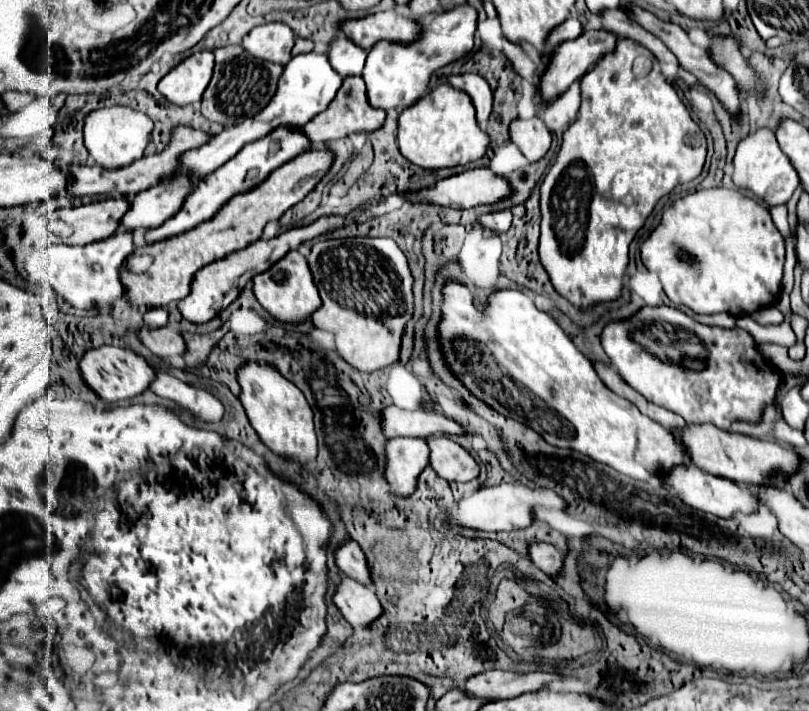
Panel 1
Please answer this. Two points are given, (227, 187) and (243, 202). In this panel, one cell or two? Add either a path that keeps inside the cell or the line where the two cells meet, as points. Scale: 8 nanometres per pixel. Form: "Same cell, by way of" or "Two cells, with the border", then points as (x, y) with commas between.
Two cells, with the border (192, 229), (212, 219), (234, 195), (251, 191), (254, 187), (261, 185), (262, 181), (265, 181), (270, 176), (270, 173), (273, 173), (283, 165)

